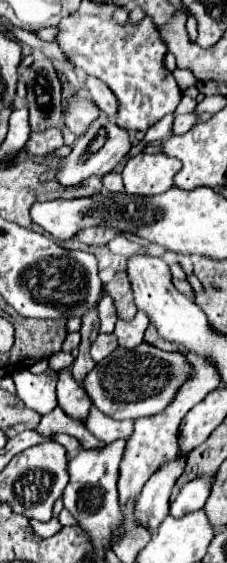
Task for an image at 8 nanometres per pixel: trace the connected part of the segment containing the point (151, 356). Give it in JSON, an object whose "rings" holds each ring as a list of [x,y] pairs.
{"rings":[[[141,342],[131,350],[117,348],[113,354],[109,354],[109,358],[105,358],[105,362],[99,362],[89,372],[89,378],[85,380],[85,390],[101,412],[117,420],[135,420],[163,412],[191,376],[193,366],[181,352],[165,352],[155,348],[153,344]]]}

